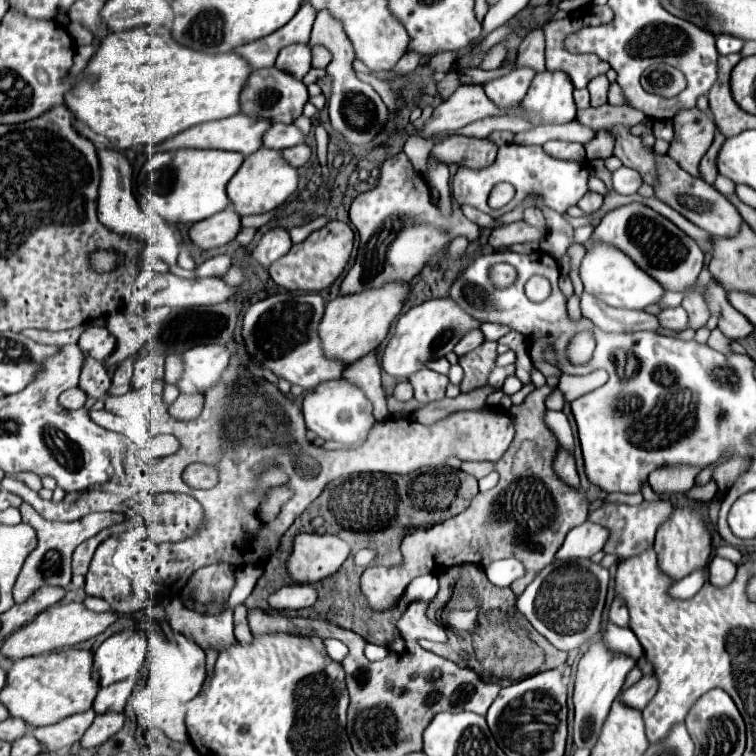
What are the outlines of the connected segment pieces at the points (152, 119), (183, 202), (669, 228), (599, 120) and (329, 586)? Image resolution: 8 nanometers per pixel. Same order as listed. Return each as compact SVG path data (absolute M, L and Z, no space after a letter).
M134 27L128 31L110 33L108 39L100 43L86 69L68 89L64 105L72 109L74 127L78 133L82 133L82 137L92 141L96 147L124 151L134 145L158 145L192 125L236 115L240 111L238 97L250 73L252 69L248 63L236 53L200 53L178 45L164 27Z
M178 149L162 151L150 157L142 173L146 173L148 189L156 191L166 199L162 217L168 223L196 223L206 217L212 217L218 211L224 211L230 201L226 195L226 183L240 169L244 157L232 151L202 151L202 149Z
M644 203L622 205L606 213L594 231L592 241L606 241L610 245L616 245L668 291L688 289L688 285L698 279L698 273L704 265L704 253L698 243Z
M604 103L600 107L588 107L588 109L577 111L576 118L580 123L588 125L590 129L600 131L600 129L616 127L616 125L634 127L644 119L644 115L632 107L626 107L626 105Z
M352 555L346 559L346 563L342 565L342 569L332 575L330 579L324 579L320 583L314 585L314 589L318 591L318 601L310 607L310 609L302 609L298 611L296 615L300 617L318 617L318 619L326 619L326 621L332 621L334 625L340 625L340 627L346 627L358 635L362 635L366 641L370 643L376 643L376 645L390 645L392 639L394 639L394 629L396 629L396 621L400 619L400 613L404 607L404 603L398 605L398 611L392 609L392 611L384 611L384 613L370 613L368 607L364 607L364 597L360 593L360 575L362 575L362 569L354 567L352 563Z

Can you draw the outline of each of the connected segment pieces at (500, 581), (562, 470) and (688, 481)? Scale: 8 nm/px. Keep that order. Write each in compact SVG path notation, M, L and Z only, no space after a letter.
M500 559L486 569L486 575L494 585L508 587L512 581L526 575L526 569L518 559Z
M560 447L558 453L556 453L556 461L554 461L554 473L566 483L566 485L572 485L572 487L580 487L580 479L578 479L578 473L576 473L576 465L574 465L574 455Z
M686 465L658 469L650 475L648 483L654 493L684 493L694 485L698 471L700 468Z

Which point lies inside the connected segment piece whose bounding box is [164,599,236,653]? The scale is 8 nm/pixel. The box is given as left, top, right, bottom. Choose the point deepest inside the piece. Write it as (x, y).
(214, 632)

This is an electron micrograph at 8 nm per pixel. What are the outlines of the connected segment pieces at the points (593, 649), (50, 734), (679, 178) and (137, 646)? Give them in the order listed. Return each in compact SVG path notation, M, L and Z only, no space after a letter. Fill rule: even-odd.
M596 641L588 647L588 651L582 655L578 663L578 673L576 673L576 683L574 683L574 707L576 707L576 717L574 717L574 743L576 747L594 747L602 729L602 723L610 711L612 701L618 697L626 675L630 669L636 667L636 661L624 655L614 655L604 649L604 641Z
M92 709L70 715L66 719L62 719L56 725L48 725L48 727L36 727L32 729L32 735L50 751L58 751L64 749L68 745L74 745L80 741L80 737L86 733L86 729L92 725L96 713Z
M666 155L658 159L658 185L654 187L654 191L660 201L668 203L672 209L676 209L680 215L684 215L688 221L692 221L700 229L712 233L714 237L734 237L736 233L740 233L740 225L744 221L742 221L738 209L722 193L718 193L712 185L704 183L702 179L690 177L684 169L680 169L676 165L676 161L672 161Z
M144 631L112 635L94 653L92 677L98 681L100 687L124 681L132 675L132 671L140 669L146 657L146 649L148 641Z

